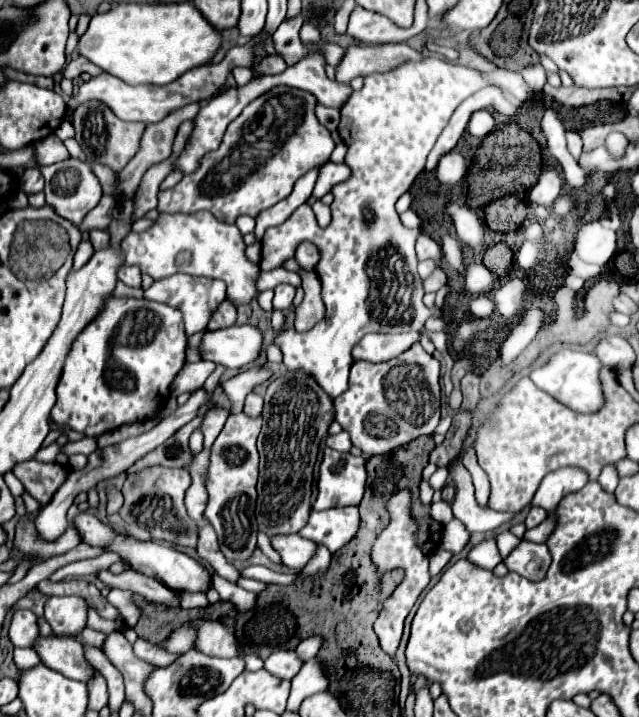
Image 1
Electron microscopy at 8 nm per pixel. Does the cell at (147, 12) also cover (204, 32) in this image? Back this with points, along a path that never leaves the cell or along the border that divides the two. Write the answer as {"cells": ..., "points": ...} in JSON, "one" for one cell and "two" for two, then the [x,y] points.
{"cells":"one","points":[[175,29]]}

